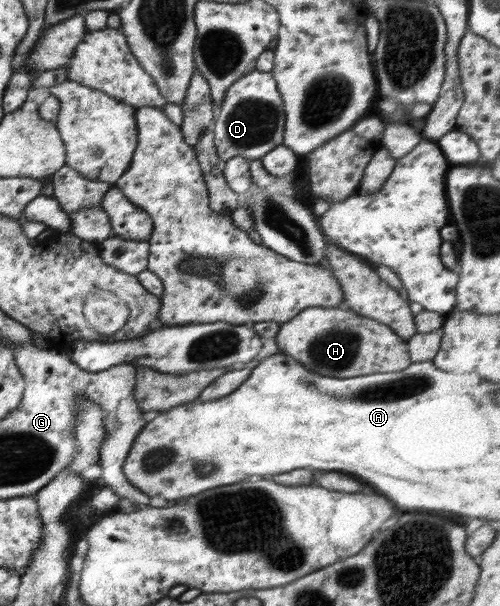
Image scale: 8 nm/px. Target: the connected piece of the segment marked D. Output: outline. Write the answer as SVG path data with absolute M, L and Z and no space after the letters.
M257 69L246 73L226 89L220 110L215 115L214 144L223 163L241 156L247 160L260 159L282 144L285 110L272 72Z

